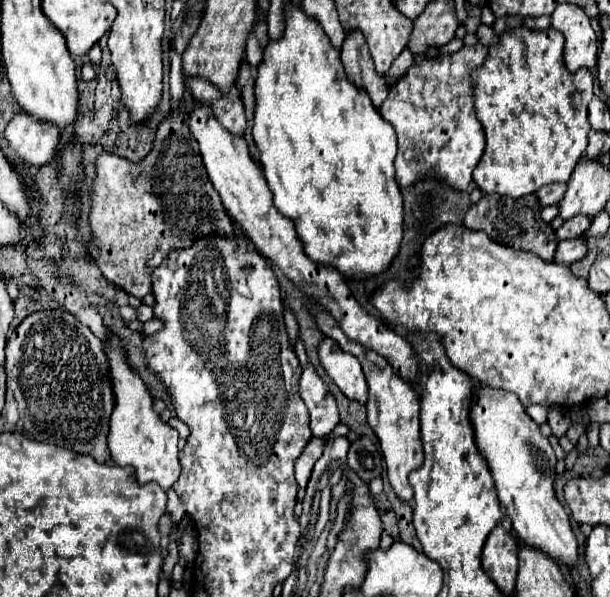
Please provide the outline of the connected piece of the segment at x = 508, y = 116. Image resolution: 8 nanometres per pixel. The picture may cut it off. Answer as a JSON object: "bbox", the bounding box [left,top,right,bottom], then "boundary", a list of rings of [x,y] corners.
{"bbox":[471,25,593,199],"boundary":[[[521,25],[505,31],[499,37],[499,43],[489,45],[485,63],[471,73],[475,115],[487,135],[485,153],[473,171],[473,181],[483,193],[509,195],[517,199],[535,193],[543,185],[567,183],[575,165],[583,157],[591,125],[587,119],[588,106],[585,103],[581,105],[581,102],[582,95],[585,101],[593,98],[593,75],[585,67],[575,73],[567,71],[563,63],[563,43],[565,39],[561,37],[561,31],[553,27],[539,31]]]}

